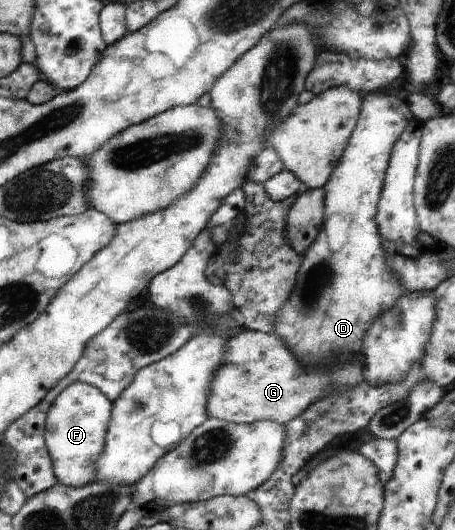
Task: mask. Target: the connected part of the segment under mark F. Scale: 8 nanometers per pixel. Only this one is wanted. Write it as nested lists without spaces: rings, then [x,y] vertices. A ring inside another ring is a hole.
[[[80,381],[73,382],[54,399],[47,412],[44,440],[60,483],[83,487],[95,481],[96,461],[104,453],[112,409],[112,401],[103,391]]]

